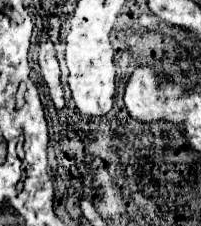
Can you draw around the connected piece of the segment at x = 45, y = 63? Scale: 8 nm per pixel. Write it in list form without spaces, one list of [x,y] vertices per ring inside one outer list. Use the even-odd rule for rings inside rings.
[[[45,27],[42,40],[40,41],[40,53],[38,53],[38,63],[44,75],[44,81],[50,89],[52,101],[56,105],[56,109],[64,107],[64,89],[60,83],[60,67],[58,67],[58,59],[54,55],[54,45],[52,41],[46,37],[47,29]]]

